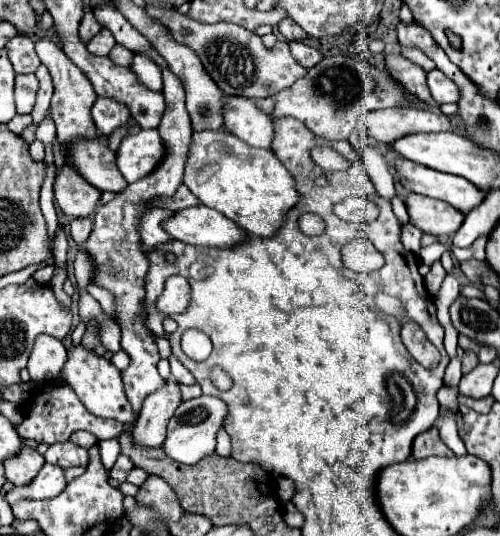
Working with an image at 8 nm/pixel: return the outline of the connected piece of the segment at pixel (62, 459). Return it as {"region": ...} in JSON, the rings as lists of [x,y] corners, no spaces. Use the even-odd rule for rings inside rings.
{"region":[[[61,442],[61,444],[53,444],[47,448],[45,460],[51,464],[57,464],[61,468],[87,466],[87,450],[73,442]]]}

